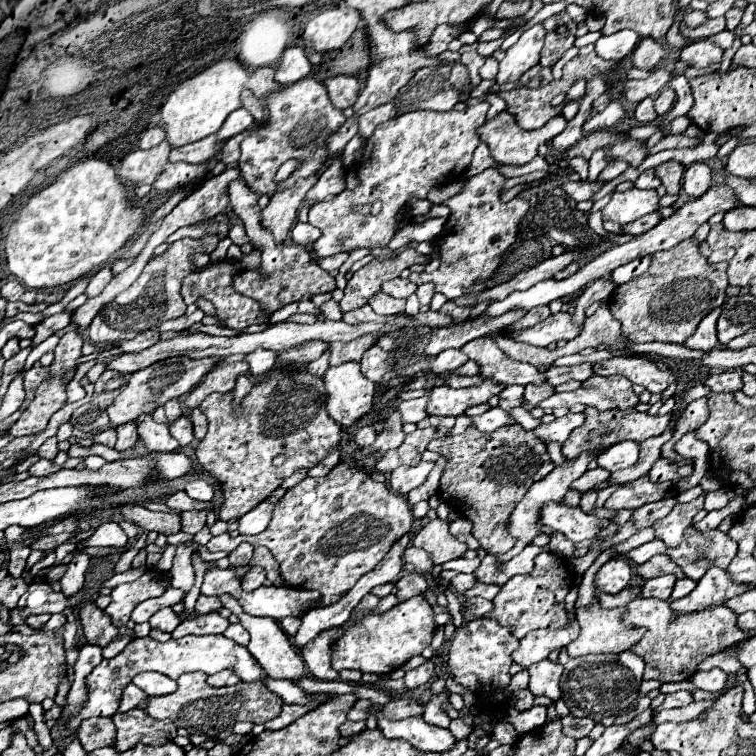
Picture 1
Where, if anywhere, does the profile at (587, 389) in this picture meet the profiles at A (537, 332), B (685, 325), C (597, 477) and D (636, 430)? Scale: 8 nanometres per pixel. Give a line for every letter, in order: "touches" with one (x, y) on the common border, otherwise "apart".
A: apart
B: apart
C: apart
D: touches (610, 408)

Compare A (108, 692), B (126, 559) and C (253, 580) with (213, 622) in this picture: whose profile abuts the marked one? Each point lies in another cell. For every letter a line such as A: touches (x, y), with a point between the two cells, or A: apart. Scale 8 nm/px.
A: touches (197, 635)
B: apart
C: apart

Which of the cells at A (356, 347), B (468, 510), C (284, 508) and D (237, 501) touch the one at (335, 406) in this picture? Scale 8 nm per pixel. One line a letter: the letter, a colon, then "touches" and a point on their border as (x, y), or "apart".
A: touches (344, 362)
B: apart
C: apart
D: touches (326, 407)

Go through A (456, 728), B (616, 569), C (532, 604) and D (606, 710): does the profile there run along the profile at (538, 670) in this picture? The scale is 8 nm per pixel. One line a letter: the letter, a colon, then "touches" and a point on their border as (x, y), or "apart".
A: apart
B: apart
C: apart
D: touches (560, 677)

